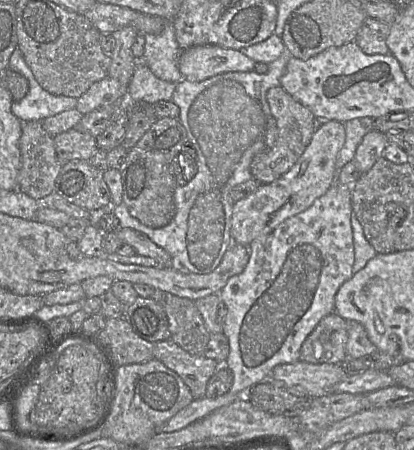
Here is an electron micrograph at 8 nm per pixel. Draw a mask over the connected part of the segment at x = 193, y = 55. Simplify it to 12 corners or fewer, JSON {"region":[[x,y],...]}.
{"region":[[190,47],[179,57],[182,78],[200,82],[225,72],[254,71],[240,50]]}

